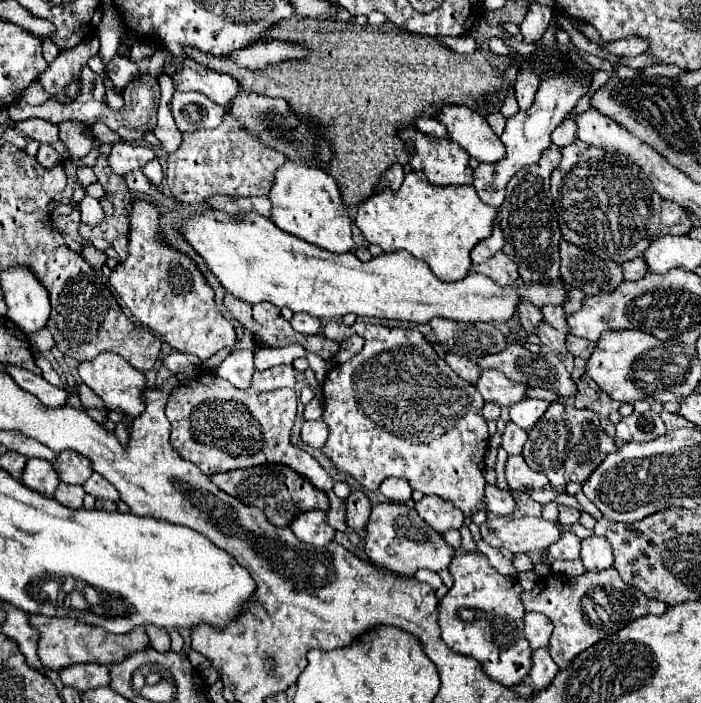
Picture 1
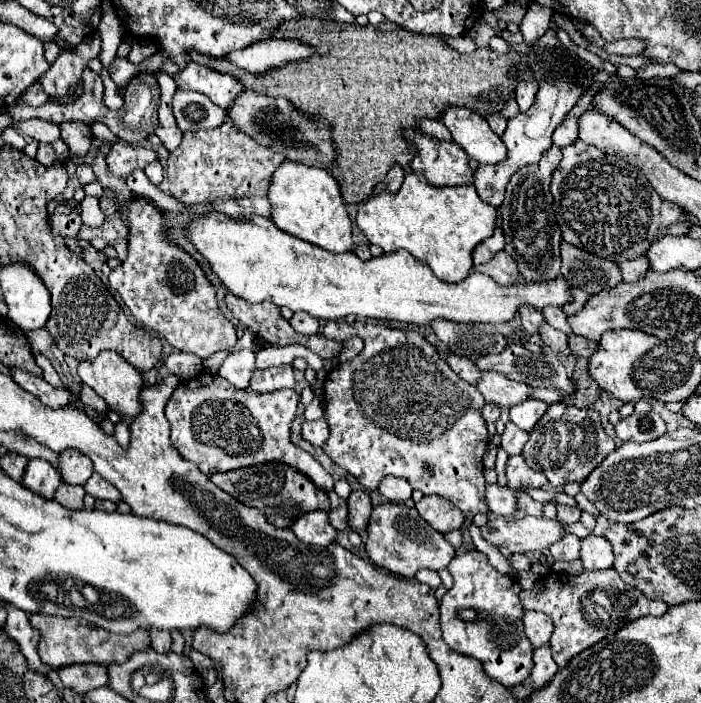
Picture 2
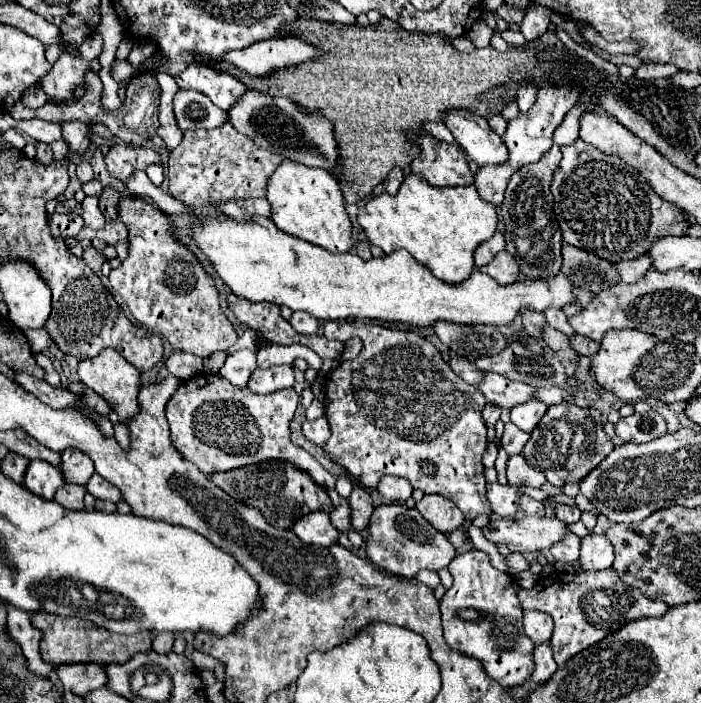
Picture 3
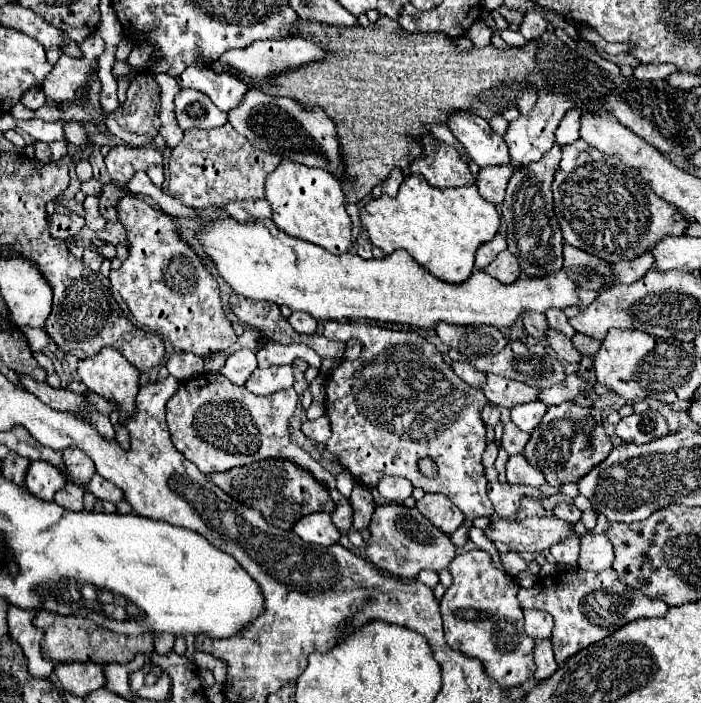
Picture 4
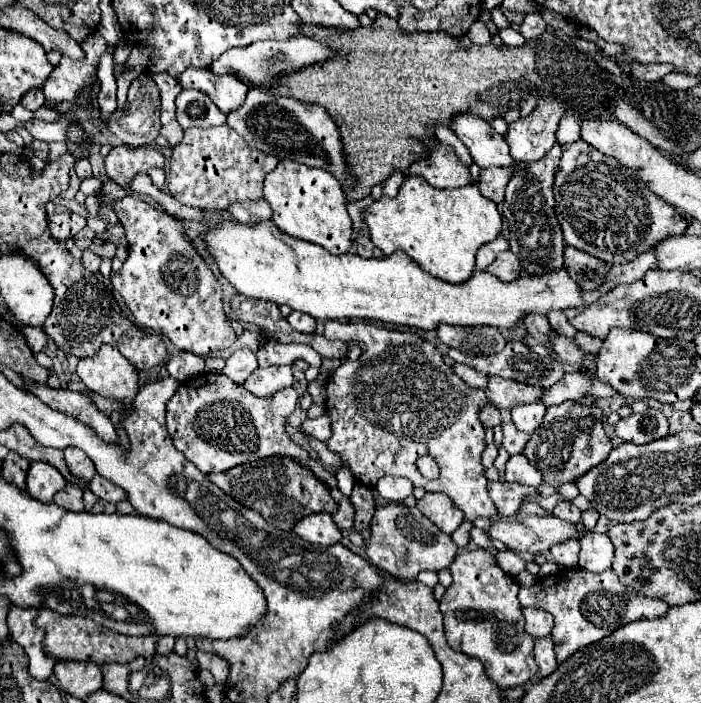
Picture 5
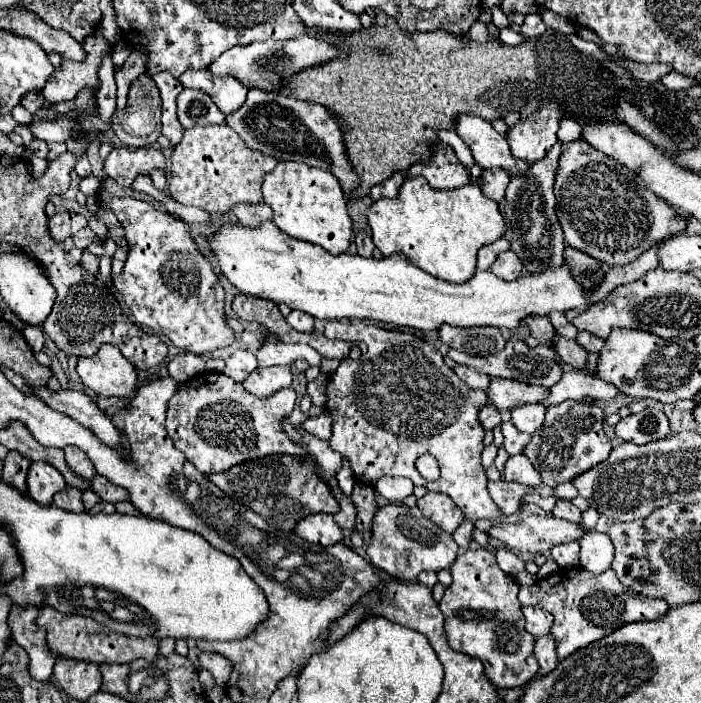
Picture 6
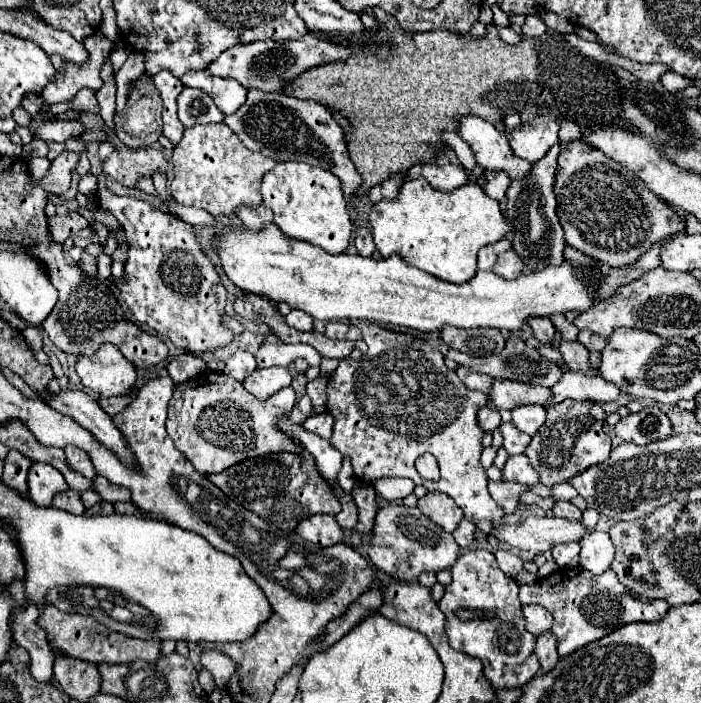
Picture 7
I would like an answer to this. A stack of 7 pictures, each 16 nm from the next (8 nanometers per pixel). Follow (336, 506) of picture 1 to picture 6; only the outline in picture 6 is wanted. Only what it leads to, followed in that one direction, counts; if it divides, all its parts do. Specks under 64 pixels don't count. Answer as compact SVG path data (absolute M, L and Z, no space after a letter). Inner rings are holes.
M338 486L332 488L332 492L334 492L336 500L340 502L340 512L334 516L336 524L338 524L342 530L352 530L354 524L356 524L356 506L352 504L352 498L346 496L346 494L342 494L342 490L340 490Z

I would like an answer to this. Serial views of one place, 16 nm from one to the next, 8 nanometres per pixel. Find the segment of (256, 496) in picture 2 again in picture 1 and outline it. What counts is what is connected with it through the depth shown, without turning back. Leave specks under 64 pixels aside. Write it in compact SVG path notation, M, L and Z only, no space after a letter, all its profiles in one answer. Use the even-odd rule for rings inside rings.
M262 464L262 466L254 466L254 468L242 468L242 470L230 470L230 472L222 472L222 474L214 474L210 478L214 484L218 484L220 490L228 492L230 496L234 496L236 500L248 504L248 506L256 506L260 508L268 522L280 528L286 528L292 524L292 520L308 510L328 510L330 508L330 500L328 496L318 490L314 484L310 484L308 478L304 478L302 474L294 472L290 466L284 464Z

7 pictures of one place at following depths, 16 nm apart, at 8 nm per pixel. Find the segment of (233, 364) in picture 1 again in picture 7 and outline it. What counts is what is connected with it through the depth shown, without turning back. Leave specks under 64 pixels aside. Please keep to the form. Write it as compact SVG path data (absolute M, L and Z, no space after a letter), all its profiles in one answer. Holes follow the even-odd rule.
M238 350L236 354L230 356L230 360L226 362L226 368L224 368L224 374L236 378L236 380L244 380L252 370L256 368L256 360L250 352L244 352L244 350Z

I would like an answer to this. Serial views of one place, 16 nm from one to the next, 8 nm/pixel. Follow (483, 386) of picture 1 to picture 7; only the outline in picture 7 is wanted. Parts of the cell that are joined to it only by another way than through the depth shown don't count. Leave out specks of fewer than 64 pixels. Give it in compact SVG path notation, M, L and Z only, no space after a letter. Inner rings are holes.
M494 380L490 400L498 410L514 410L518 406L526 404L538 404L538 406L548 406L552 398L550 388L540 388L524 382L514 382L514 380Z

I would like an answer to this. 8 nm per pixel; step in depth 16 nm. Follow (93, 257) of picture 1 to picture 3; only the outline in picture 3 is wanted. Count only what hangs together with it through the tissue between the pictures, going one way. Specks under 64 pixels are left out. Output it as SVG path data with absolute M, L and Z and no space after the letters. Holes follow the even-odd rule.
M88 246L88 248L84 250L84 264L90 266L92 270L100 270L100 266L102 266L104 260L106 260L106 258L104 258L100 252L96 252L92 246Z

